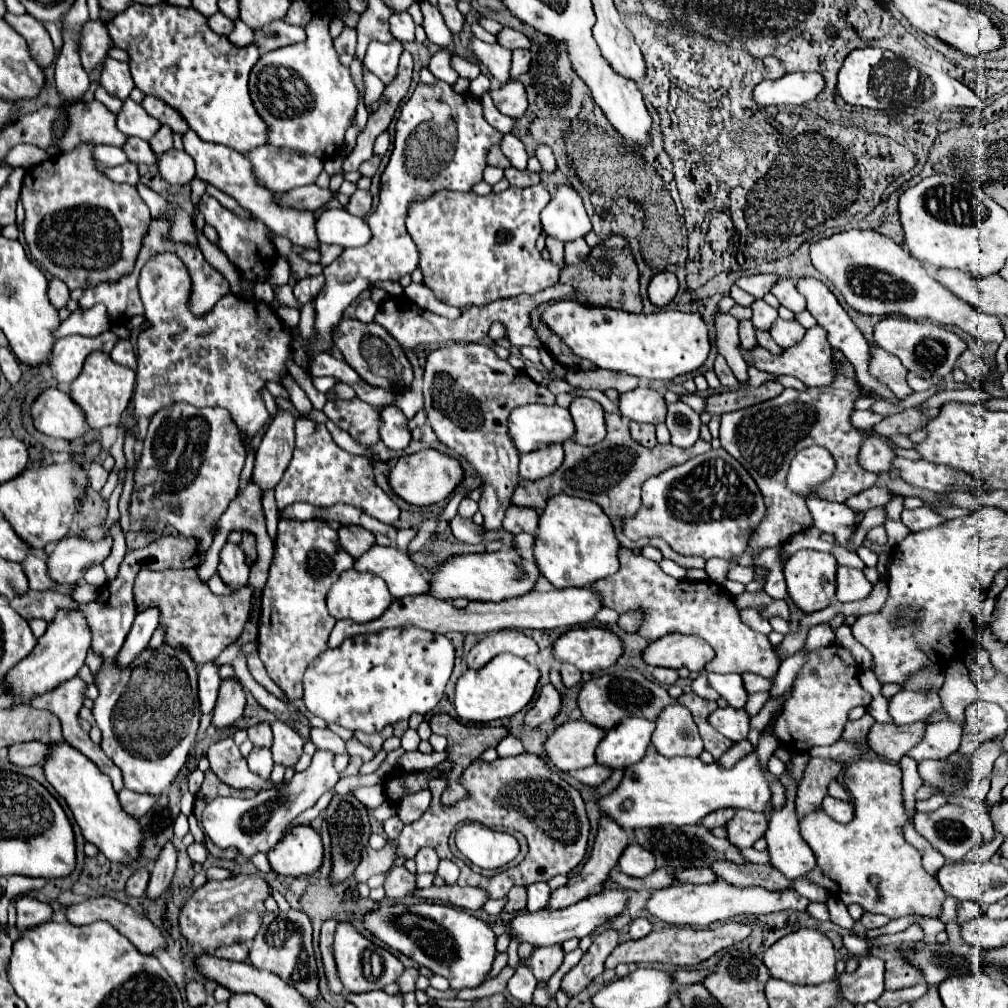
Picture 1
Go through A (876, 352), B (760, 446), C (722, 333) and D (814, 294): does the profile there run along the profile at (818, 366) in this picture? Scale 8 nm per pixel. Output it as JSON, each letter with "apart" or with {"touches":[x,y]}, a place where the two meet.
{"A":"apart","B":{"touches":[826,385]},"C":{"touches":[743,357]},"D":{"touches":[826,334]}}

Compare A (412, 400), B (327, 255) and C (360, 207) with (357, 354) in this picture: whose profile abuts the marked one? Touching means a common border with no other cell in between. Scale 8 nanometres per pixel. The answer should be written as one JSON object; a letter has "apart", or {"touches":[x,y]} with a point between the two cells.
{"A":{"touches":[403,392]},"B":"apart","C":"apart"}

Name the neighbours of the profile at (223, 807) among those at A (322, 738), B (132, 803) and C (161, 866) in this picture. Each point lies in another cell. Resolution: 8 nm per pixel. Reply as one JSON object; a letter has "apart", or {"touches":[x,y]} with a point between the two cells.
{"A":{"touches":[327,749]},"B":"apart","C":"apart"}

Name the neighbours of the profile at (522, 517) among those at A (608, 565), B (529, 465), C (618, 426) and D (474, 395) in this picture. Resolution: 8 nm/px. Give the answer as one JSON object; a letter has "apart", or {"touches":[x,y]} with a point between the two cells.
{"A":{"touches":[536,523]},"B":"apart","C":{"touches":[526,506]},"D":{"touches":[503,516]}}

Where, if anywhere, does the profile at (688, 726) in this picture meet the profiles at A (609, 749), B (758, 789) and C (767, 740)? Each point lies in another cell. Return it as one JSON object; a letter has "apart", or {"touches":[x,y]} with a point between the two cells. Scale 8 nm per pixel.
{"A":{"touches":[651,734]},"B":{"touches":[674,755]},"C":"apart"}

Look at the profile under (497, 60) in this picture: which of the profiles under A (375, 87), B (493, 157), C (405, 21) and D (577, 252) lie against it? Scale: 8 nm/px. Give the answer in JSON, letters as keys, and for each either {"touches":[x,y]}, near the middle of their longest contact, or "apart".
{"A":"apart","B":"apart","C":"apart","D":"apart"}

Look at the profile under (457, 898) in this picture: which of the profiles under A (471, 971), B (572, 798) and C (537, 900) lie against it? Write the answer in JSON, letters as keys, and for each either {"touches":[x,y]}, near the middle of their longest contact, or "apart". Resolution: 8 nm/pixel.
{"A":{"touches":[449,904]},"B":{"touches":[475,887]},"C":"apart"}

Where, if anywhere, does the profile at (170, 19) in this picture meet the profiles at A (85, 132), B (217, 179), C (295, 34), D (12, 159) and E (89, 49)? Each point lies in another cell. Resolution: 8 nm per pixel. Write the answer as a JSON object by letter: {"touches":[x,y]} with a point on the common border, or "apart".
{"A":"apart","B":{"touches":[215,142]},"C":{"touches":[256,48]},"D":"apart","E":{"touches":[108,34]}}

